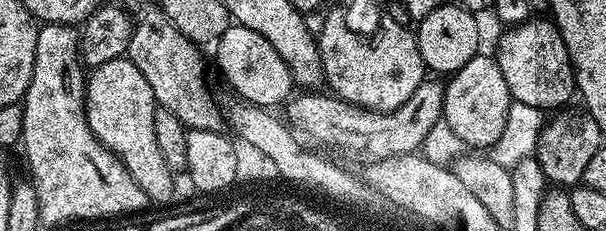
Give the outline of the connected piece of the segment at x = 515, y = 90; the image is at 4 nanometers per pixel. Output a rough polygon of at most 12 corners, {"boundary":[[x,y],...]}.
{"boundary":[[556,23],[502,31],[495,58],[513,101],[564,108],[575,72]]}

